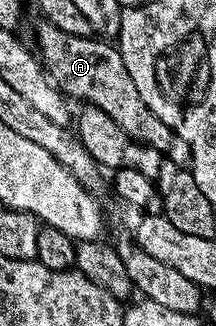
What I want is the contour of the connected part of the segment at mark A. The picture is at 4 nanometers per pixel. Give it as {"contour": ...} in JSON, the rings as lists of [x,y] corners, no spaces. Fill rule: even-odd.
{"contour":[[[40,22],[35,35],[39,38],[37,55],[43,64],[52,83],[64,96],[75,99],[83,99],[90,106],[101,109],[125,133],[130,139],[139,143],[147,143],[153,149],[161,152],[164,159],[173,161],[179,167],[190,168],[191,153],[190,147],[141,101],[141,93],[137,93],[137,85],[133,85],[133,77],[129,77],[129,69],[125,69],[125,61],[121,57],[118,46],[109,44],[107,41],[100,41],[95,37],[82,39],[76,35],[65,33],[57,29],[52,23]],[[103,42],[103,43],[98,43]]]}

